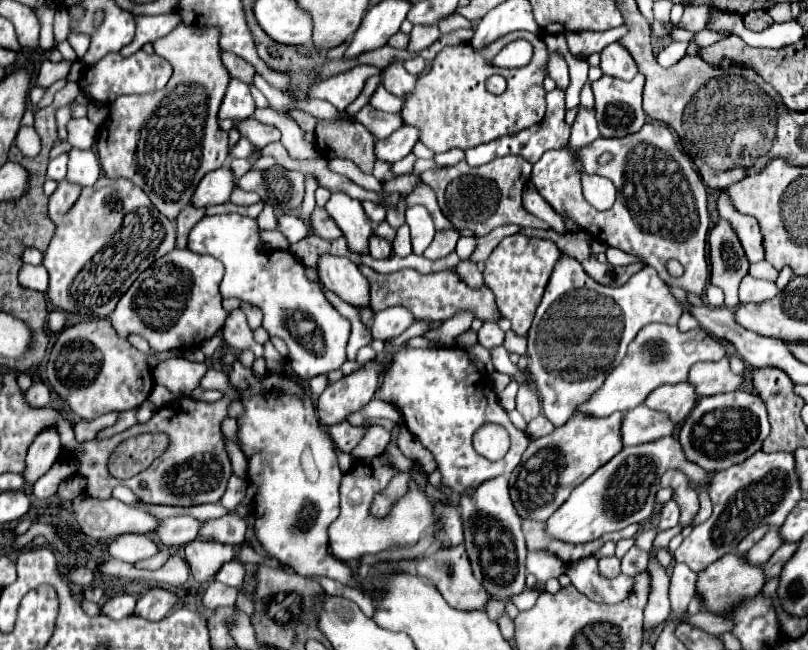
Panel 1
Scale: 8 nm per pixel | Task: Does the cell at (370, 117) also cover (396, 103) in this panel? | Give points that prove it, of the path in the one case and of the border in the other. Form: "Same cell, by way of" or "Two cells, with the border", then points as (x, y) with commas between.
Two cells, with the border (370, 103), (374, 108), (376, 108), (376, 110), (381, 110), (385, 113), (400, 113)

